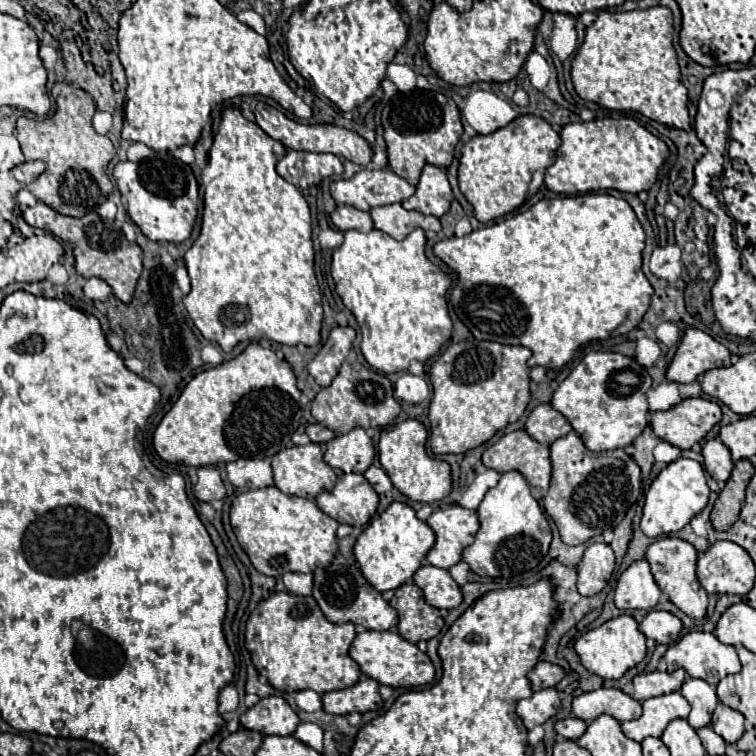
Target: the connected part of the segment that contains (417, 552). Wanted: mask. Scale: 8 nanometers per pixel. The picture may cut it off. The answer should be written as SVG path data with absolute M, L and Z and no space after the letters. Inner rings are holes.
M393 502L381 516L369 522L369 526L357 538L353 552L369 584L375 590L385 592L405 584L423 564L423 558L433 548L433 544L435 544L435 532L415 516L415 510L409 504Z

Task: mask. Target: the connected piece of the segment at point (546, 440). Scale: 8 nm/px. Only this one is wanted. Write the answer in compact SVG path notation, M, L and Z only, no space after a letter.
M539 404L537 408L533 408L533 412L527 418L525 430L531 438L535 438L541 444L551 444L557 438L569 434L573 428L569 424L569 420L551 408L551 404Z

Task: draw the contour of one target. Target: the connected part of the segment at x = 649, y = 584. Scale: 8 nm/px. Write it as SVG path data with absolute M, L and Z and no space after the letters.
M639 560L631 564L619 578L615 588L615 606L623 612L653 610L659 604L661 590L653 580L649 564Z

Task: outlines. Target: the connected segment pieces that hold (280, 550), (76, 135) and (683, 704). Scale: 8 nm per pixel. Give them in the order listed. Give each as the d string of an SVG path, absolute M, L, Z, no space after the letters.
M275 486L257 488L239 494L231 504L231 526L233 532L241 544L241 548L247 552L251 564L265 576L279 578L285 572L313 572L315 568L329 566L337 552L337 522L329 518L325 512L319 510L319 506L313 500L299 498L299 496L287 496Z
M55 82L53 96L57 100L57 110L47 120L19 118L17 120L17 140L25 154L25 160L43 160L47 170L31 184L29 192L39 200L65 216L85 216L97 210L113 190L107 176L107 166L115 156L115 146L107 136L93 130L91 118L95 114L93 98L71 84Z
M681 692L649 698L643 702L643 714L637 720L629 720L621 724L621 730L627 738L641 742L647 736L659 738L669 722L677 718L689 716L689 702L681 696Z

